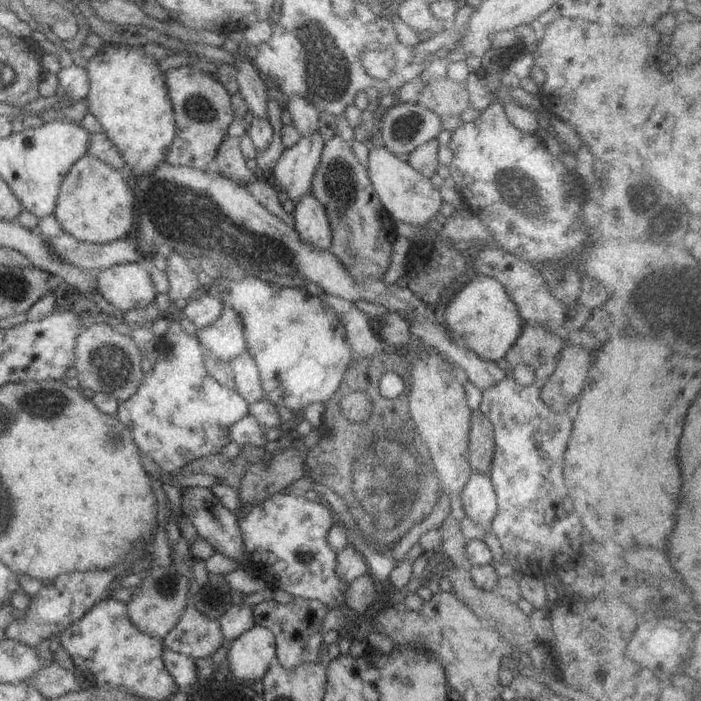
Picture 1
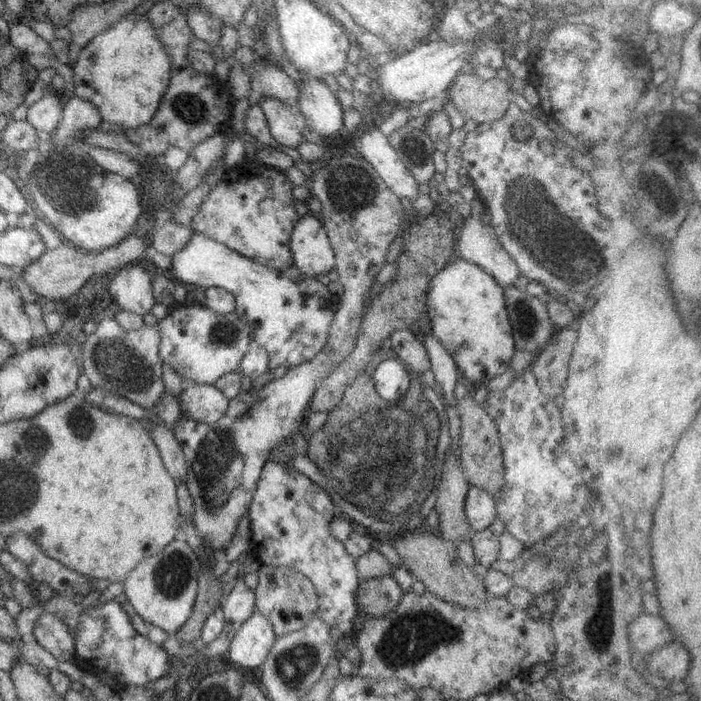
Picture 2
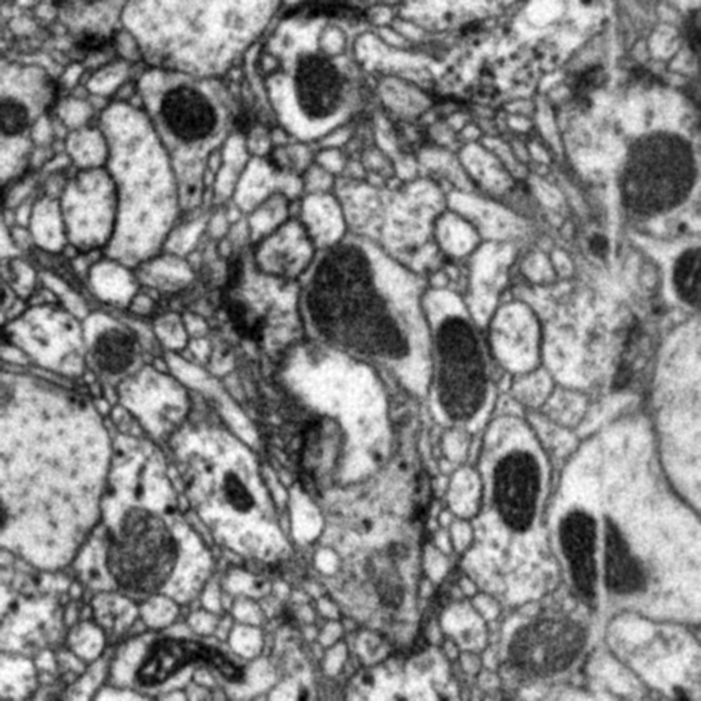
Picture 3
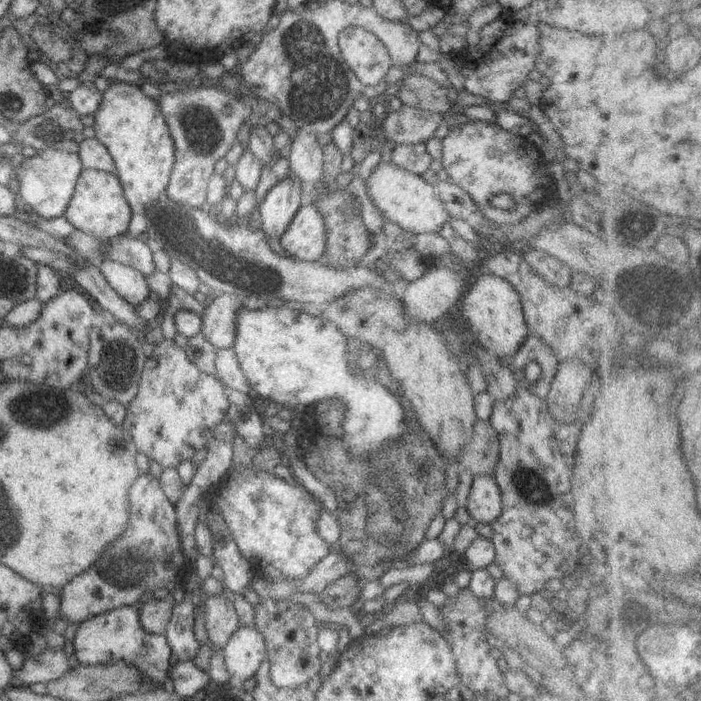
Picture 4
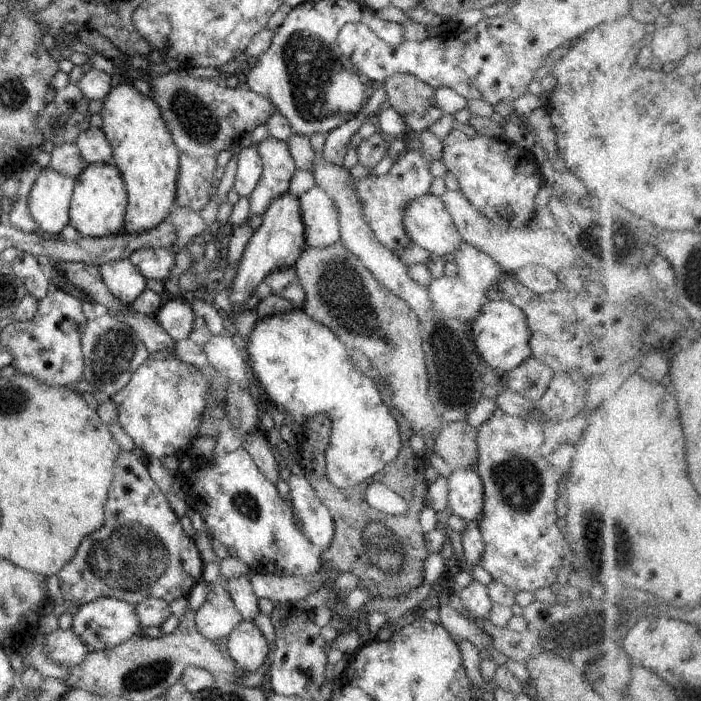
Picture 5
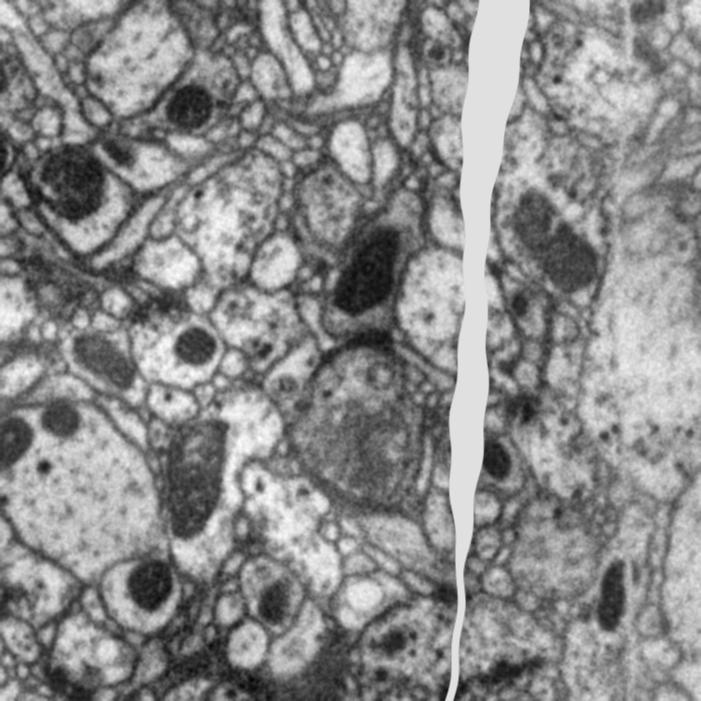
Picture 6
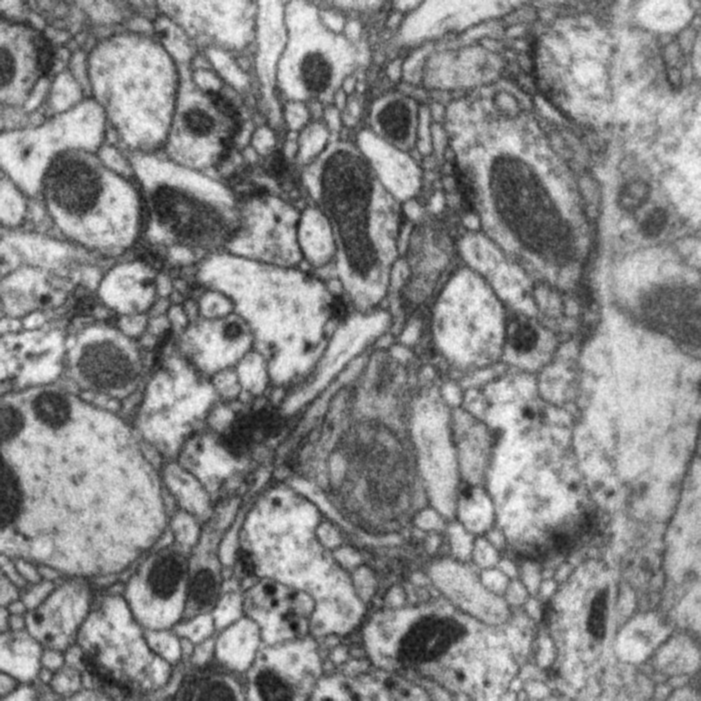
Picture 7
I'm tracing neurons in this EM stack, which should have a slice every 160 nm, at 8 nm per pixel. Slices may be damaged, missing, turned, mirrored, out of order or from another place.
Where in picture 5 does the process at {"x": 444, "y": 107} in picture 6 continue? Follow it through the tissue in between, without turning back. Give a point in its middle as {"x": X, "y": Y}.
{"x": 406, "y": 94}

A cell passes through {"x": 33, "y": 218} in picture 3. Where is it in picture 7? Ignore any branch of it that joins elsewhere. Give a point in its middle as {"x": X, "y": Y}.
{"x": 26, "y": 157}

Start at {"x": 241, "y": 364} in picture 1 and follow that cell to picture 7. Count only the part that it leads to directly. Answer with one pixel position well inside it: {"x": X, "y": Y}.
{"x": 251, "y": 371}

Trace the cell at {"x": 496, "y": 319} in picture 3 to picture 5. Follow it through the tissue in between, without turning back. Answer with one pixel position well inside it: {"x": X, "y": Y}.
{"x": 500, "y": 335}

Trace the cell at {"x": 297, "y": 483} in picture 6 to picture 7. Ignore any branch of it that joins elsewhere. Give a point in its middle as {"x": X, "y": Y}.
{"x": 278, "y": 542}

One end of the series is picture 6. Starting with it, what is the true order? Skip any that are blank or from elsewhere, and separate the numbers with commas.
6, 2, 7, 1, 4, 5, 3

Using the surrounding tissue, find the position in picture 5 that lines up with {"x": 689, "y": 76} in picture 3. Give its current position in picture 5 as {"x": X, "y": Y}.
{"x": 686, "y": 75}

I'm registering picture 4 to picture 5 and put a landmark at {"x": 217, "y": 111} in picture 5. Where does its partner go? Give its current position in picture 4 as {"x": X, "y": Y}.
{"x": 217, "y": 118}

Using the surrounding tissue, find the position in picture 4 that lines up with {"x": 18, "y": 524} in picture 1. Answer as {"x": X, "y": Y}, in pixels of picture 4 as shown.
{"x": 30, "y": 536}

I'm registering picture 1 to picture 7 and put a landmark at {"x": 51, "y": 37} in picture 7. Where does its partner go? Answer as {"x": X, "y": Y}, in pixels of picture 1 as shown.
{"x": 50, "y": 44}

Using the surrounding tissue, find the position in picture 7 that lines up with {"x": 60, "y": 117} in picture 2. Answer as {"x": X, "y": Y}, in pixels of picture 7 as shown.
{"x": 75, "y": 108}

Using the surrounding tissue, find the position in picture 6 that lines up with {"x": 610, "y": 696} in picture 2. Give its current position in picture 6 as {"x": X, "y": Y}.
{"x": 619, "y": 696}

